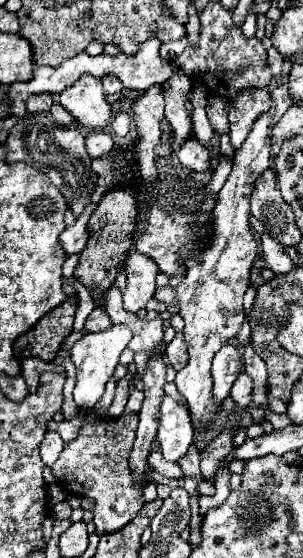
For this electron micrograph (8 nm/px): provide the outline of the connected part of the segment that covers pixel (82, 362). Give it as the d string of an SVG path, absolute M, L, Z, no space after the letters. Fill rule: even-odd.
M116 324L116 326L110 326L108 330L86 334L82 340L78 340L72 346L72 362L76 364L76 370L78 370L76 388L74 388L74 402L80 408L94 408L96 406L96 402L104 394L104 386L106 386L108 378L114 374L118 358L124 352L124 348L128 346L130 338L132 338L130 328L124 324Z

